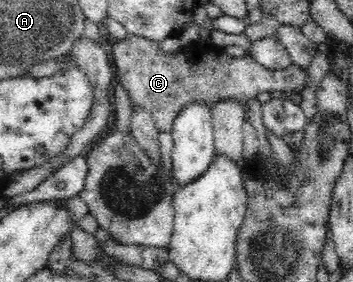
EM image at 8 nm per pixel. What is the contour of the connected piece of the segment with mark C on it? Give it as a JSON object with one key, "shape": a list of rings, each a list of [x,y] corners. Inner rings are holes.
{"shape":[[[126,34],[122,39],[114,41],[112,59],[116,65],[118,81],[128,91],[128,97],[132,98],[132,104],[138,104],[148,111],[158,131],[166,133],[171,133],[174,118],[188,102],[208,104],[210,109],[218,100],[224,98],[236,98],[242,104],[246,104],[250,98],[256,97],[260,92],[302,91],[307,78],[304,68],[294,64],[286,67],[286,69],[266,69],[250,53],[234,57],[230,56],[224,48],[218,48],[216,45],[207,46],[203,43],[180,44],[171,53],[164,52],[160,48],[160,42],[134,34]]]}

